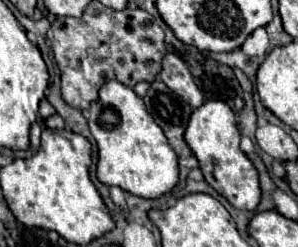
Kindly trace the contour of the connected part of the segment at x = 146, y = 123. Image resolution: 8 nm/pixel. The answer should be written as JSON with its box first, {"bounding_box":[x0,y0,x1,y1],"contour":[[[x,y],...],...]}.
{"bounding_box":[88,81,178,199],"contour":[[[108,81],[100,89],[98,101],[90,105],[88,127],[98,145],[96,179],[100,183],[104,183],[108,187],[120,187],[120,189],[124,189],[132,195],[144,197],[144,199],[158,199],[178,183],[178,157],[176,157],[174,149],[168,145],[162,129],[154,123],[154,119],[146,111],[142,99],[130,87],[124,87],[118,81]]]}

